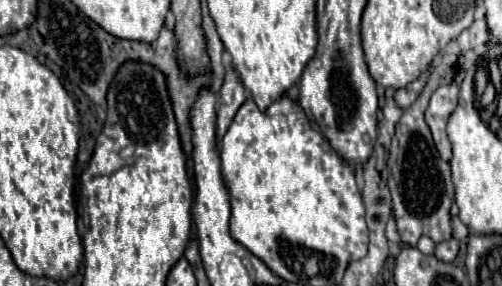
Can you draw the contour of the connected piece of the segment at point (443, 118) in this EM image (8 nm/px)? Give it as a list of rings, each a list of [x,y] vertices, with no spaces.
[[[449,83],[449,85],[441,85],[429,101],[429,107],[425,111],[425,119],[427,125],[433,133],[435,139],[435,147],[441,155],[441,159],[449,161],[451,159],[451,143],[447,139],[445,127],[449,121],[449,115],[453,113],[453,107],[457,107],[457,95],[459,95],[459,85],[457,83]]]

